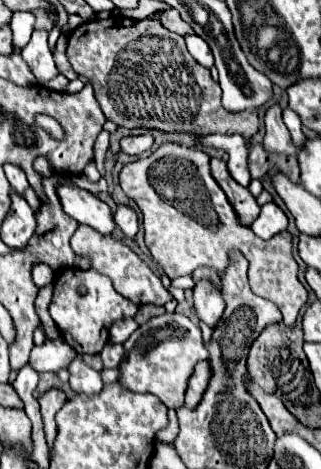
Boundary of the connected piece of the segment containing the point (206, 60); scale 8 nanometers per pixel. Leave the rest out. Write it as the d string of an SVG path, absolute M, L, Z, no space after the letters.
M187 35L185 37L185 43L187 43L187 49L189 53L195 57L195 61L207 69L213 69L215 65L215 59L213 59L213 53L209 49L209 45L199 37L199 35Z

